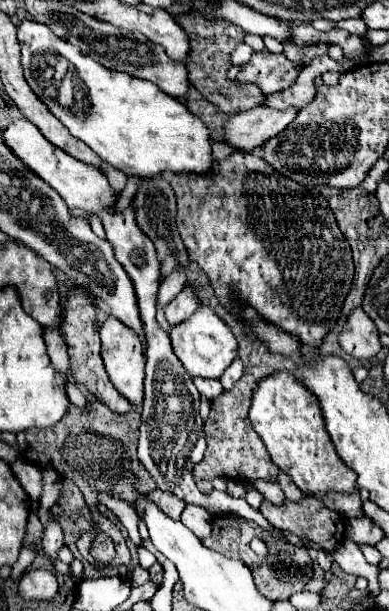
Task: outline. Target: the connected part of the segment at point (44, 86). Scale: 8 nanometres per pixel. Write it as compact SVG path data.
M23 20L17 28L27 84L65 128L107 164L127 176L155 178L163 172L209 174L213 166L207 126L155 84L113 72L55 36L45 24Z

